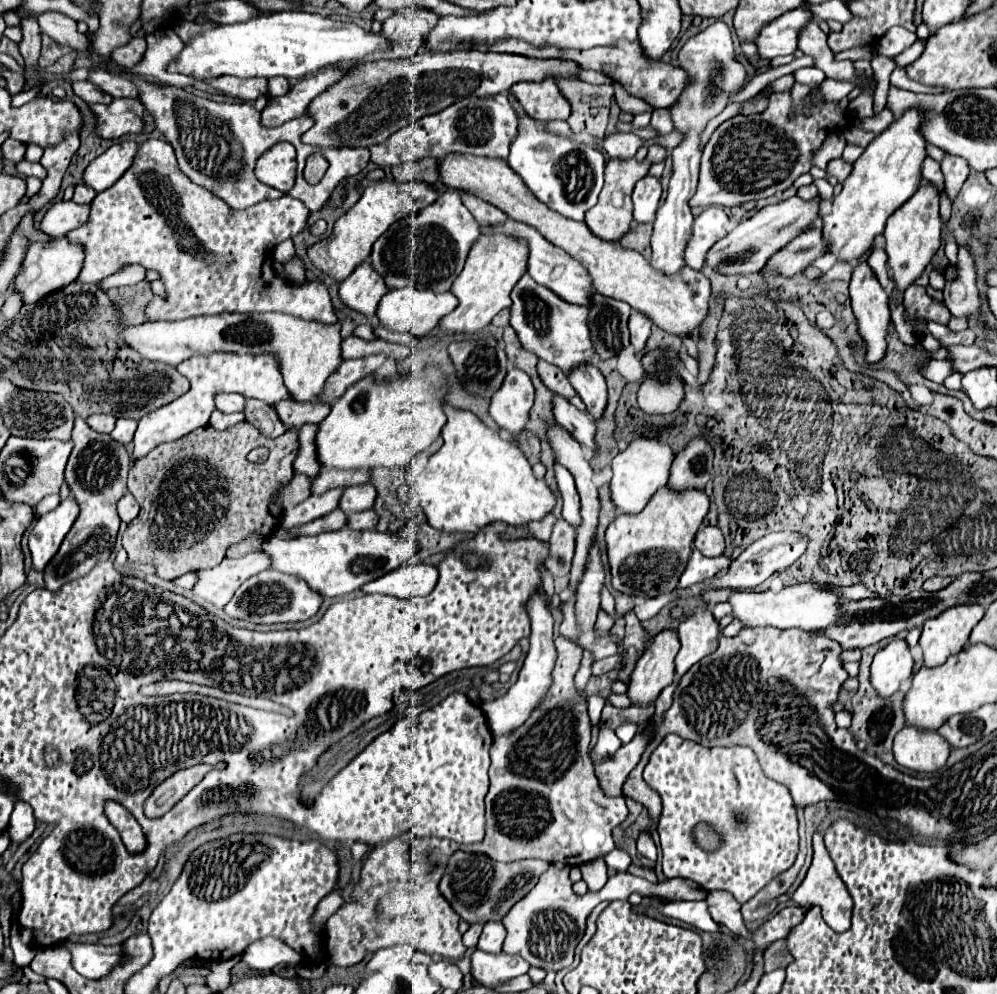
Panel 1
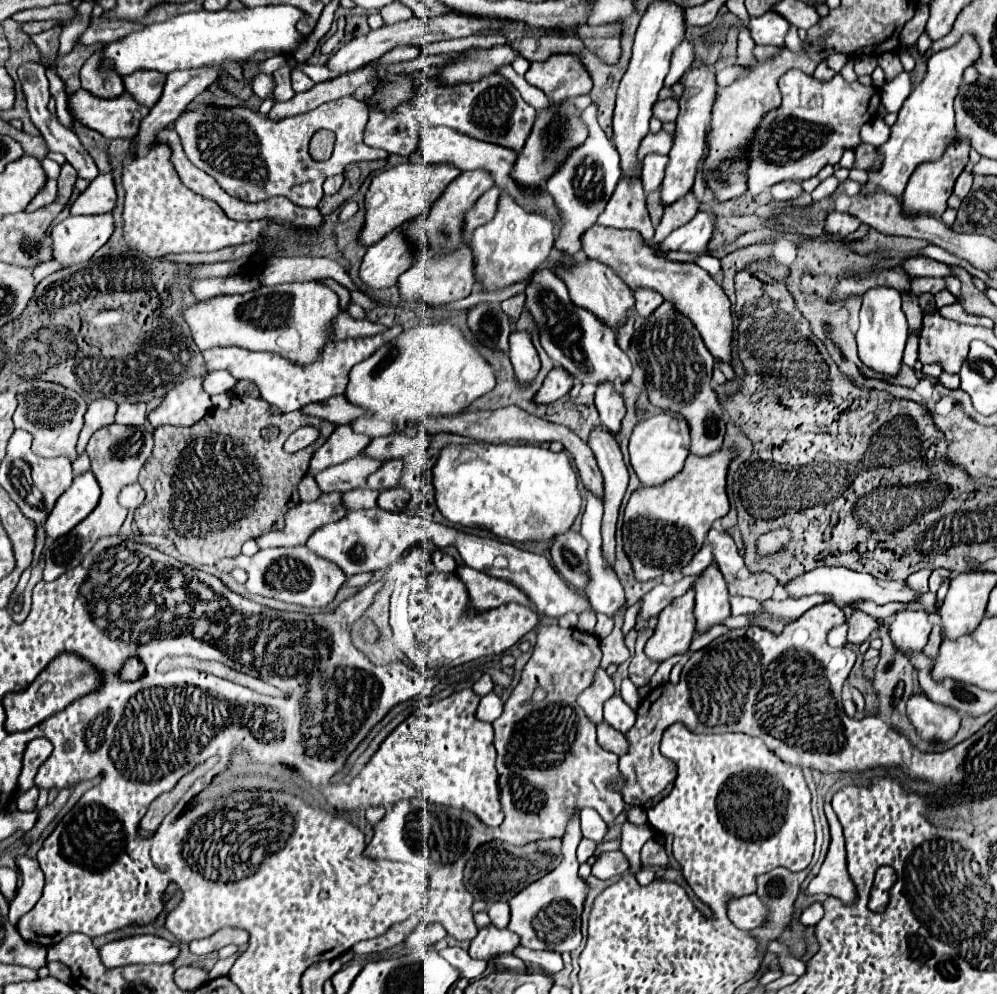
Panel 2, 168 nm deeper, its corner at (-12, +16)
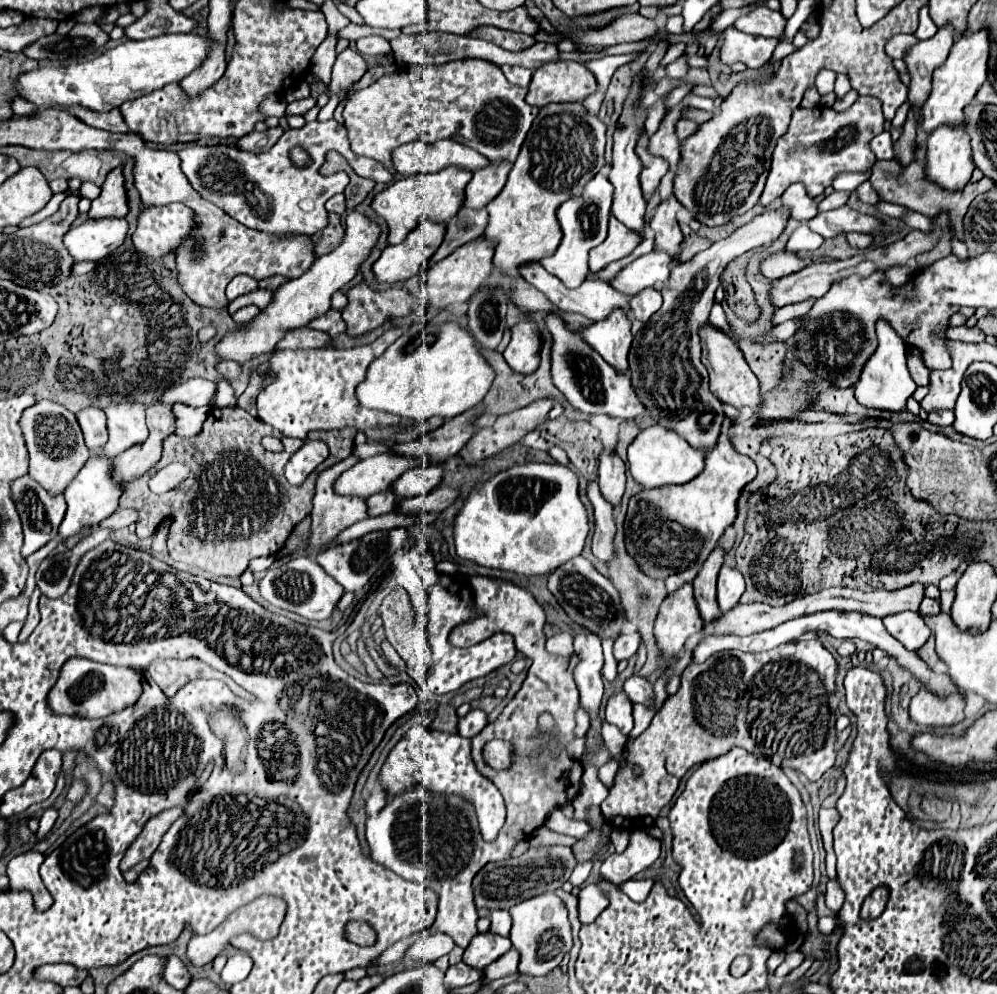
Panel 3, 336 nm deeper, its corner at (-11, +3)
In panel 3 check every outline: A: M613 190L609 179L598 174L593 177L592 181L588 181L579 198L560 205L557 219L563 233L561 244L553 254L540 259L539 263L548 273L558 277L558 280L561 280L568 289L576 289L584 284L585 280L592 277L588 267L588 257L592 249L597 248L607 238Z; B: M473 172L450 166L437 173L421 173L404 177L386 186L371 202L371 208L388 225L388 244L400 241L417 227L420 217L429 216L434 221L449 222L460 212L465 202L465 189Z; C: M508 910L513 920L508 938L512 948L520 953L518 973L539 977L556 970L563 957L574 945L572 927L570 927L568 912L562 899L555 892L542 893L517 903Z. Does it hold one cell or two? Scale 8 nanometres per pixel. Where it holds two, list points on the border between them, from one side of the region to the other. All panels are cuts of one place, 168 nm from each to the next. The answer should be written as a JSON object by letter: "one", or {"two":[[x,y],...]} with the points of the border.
{"A":"one","B":"one","C":"one"}

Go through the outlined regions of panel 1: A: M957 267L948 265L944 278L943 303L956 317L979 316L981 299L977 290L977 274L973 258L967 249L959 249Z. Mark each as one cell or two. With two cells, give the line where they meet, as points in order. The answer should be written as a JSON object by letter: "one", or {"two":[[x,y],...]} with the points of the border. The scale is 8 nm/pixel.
{"A":"one"}

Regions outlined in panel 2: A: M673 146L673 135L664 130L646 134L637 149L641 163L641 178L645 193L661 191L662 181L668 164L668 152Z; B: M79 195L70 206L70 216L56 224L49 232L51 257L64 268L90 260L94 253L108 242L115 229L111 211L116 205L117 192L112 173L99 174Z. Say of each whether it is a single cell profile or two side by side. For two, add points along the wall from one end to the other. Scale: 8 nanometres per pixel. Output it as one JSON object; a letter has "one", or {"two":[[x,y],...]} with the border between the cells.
{"A":{"two":[[667,155],[652,152],[647,154],[642,162]]},"B":{"two":[[110,212],[90,214],[70,215]]}}

